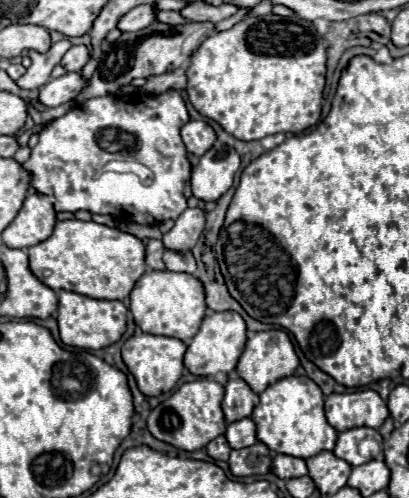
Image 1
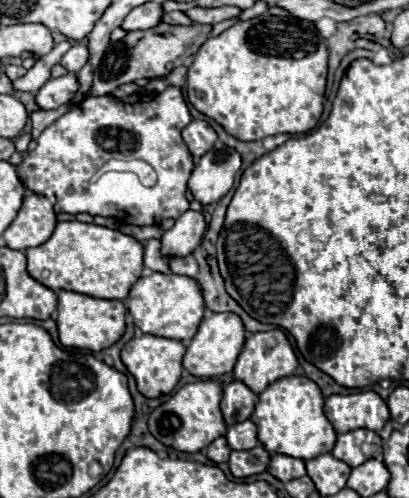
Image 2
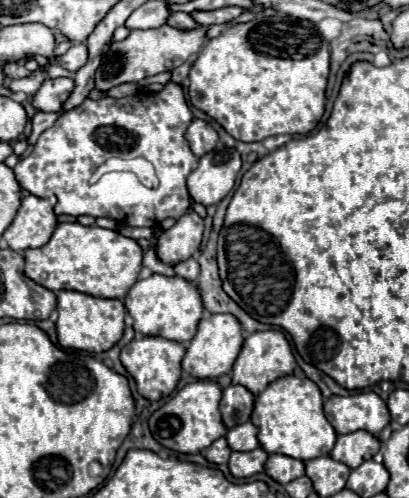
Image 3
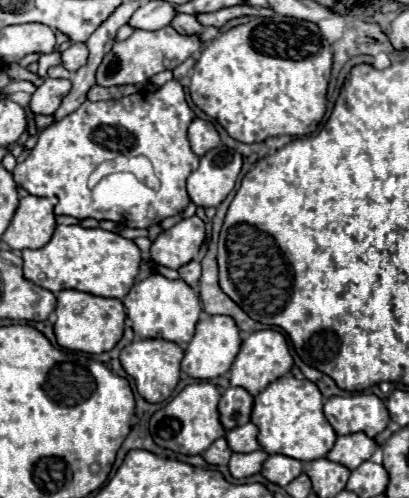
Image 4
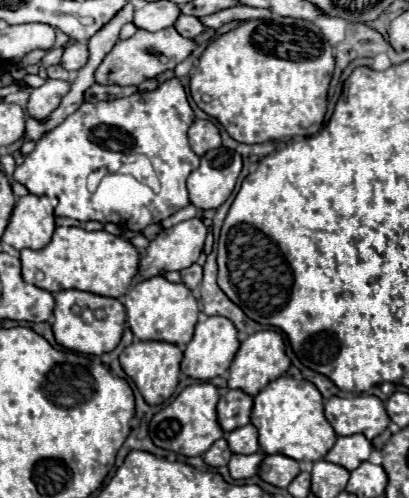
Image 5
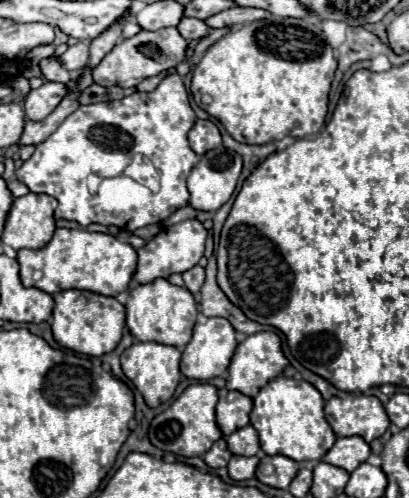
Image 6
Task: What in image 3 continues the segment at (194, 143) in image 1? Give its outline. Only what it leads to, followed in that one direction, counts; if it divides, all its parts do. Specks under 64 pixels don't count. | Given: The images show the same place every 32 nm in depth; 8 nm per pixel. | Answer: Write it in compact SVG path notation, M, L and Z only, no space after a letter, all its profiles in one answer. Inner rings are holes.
M192 120L190 126L186 128L184 136L186 136L186 140L190 144L190 150L194 152L196 158L210 152L218 142L216 130L206 120Z

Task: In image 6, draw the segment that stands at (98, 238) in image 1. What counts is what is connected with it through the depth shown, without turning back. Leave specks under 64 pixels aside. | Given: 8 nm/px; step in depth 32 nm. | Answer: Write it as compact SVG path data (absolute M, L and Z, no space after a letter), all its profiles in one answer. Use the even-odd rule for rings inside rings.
M56 228L54 238L44 248L20 250L18 262L24 286L34 286L48 294L76 288L102 296L118 296L130 286L130 280L136 272L138 254L128 242L122 242L106 232L88 232L82 228Z

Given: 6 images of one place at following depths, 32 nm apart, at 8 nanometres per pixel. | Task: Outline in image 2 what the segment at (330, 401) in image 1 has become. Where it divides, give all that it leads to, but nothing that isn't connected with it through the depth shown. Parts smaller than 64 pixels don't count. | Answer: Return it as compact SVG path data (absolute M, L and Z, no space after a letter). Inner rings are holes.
M352 392L352 394L332 394L324 404L326 418L338 434L356 428L368 428L380 432L390 418L386 402L374 392Z

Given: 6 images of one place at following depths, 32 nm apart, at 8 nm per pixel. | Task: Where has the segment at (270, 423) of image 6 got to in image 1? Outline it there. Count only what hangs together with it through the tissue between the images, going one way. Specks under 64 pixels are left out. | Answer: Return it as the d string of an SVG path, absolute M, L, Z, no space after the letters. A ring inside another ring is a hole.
M288 376L270 384L250 416L256 424L256 436L272 452L296 458L312 458L322 450L334 450L338 432L324 416L324 394L308 376Z

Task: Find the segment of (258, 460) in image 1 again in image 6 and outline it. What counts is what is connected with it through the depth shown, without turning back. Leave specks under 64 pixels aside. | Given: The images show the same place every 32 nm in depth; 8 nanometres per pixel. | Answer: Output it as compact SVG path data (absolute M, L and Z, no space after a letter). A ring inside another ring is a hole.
M232 456L228 462L228 472L232 480L248 480L256 474L258 456Z

